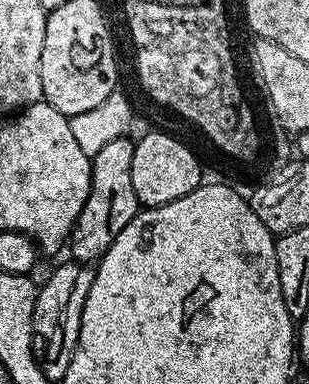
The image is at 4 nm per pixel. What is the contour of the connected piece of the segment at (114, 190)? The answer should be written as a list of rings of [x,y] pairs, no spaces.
[[[125,136],[105,144],[92,157],[92,175],[90,176],[90,196],[86,196],[86,204],[82,204],[82,212],[78,212],[78,220],[66,243],[72,249],[71,257],[85,264],[99,263],[105,252],[114,244],[118,232],[134,220],[142,207],[138,196],[134,196],[134,183],[130,177],[130,164],[134,161],[135,141]]]

